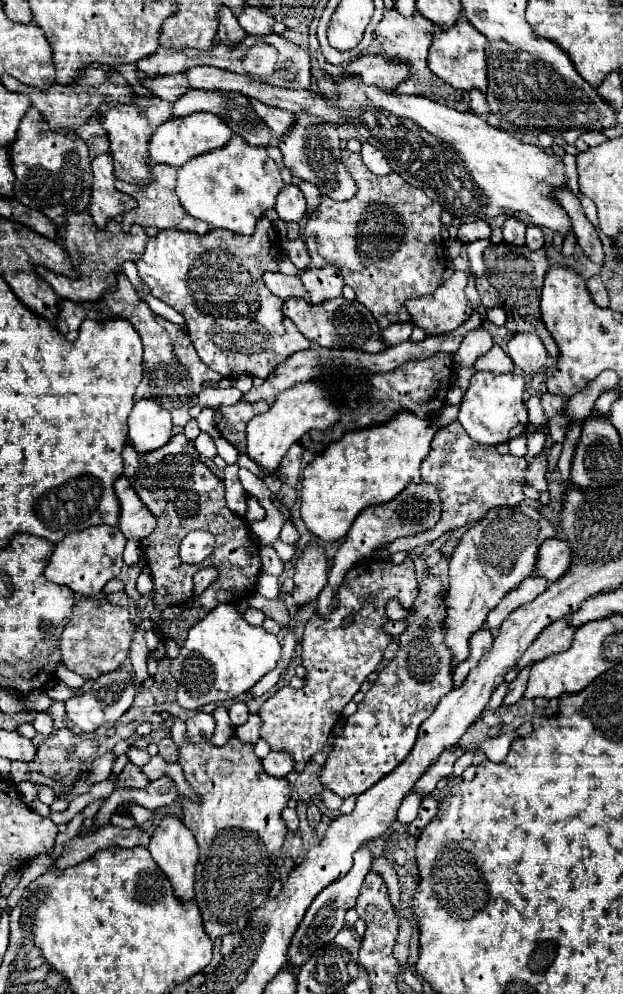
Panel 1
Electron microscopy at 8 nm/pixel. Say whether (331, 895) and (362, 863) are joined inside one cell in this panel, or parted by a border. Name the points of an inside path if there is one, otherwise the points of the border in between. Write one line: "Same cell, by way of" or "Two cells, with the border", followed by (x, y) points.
Same cell, by way of (348, 879)

